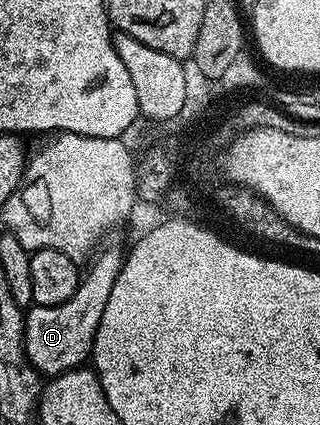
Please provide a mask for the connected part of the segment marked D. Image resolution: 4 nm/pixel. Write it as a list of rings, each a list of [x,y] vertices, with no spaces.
[[[108,245],[102,249],[91,258],[87,266],[89,269],[81,276],[80,285],[74,295],[70,295],[70,299],[57,305],[33,304],[27,310],[24,319],[24,345],[32,365],[45,378],[51,379],[59,373],[79,369],[92,356],[98,323],[102,323],[102,311],[106,311],[110,290],[114,288],[114,279],[118,279],[126,256],[125,250],[120,250],[116,245]]]

